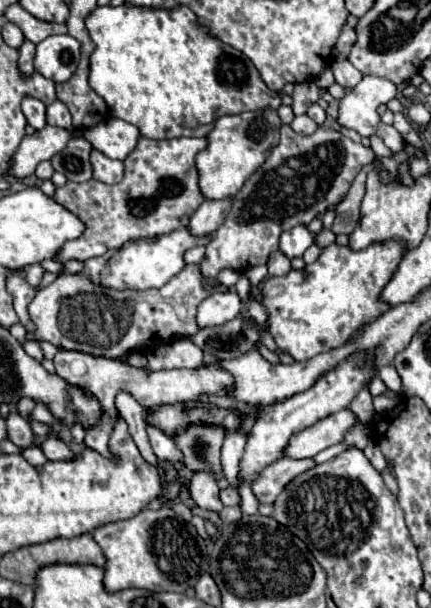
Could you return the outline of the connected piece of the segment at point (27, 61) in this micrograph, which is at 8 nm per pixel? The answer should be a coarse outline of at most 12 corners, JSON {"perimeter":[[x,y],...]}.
{"perimeter":[[25,39],[19,47],[19,69],[33,73],[35,43]]}

